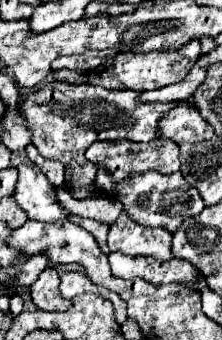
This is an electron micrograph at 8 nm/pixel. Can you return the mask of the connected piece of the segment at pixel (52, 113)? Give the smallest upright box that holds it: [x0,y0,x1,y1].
[20,83,174,189]

